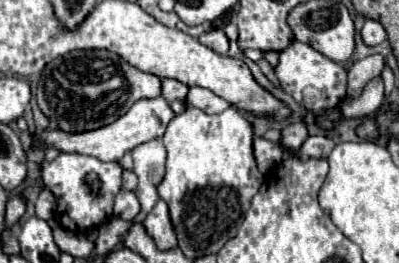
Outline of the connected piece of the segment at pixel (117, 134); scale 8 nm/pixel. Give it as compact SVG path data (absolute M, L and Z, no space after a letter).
M162 97L142 99L142 101L134 103L126 115L122 115L118 121L114 121L112 125L106 125L102 129L88 131L88 133L74 133L74 135L62 133L60 129L50 129L50 131L44 131L42 135L36 135L36 139L42 139L48 147L56 147L64 153L84 153L84 155L98 157L100 161L120 161L134 147L138 147L150 139L162 137L170 119L174 119L174 111Z

